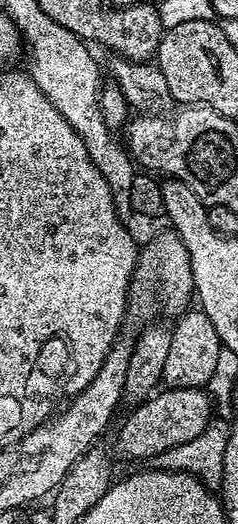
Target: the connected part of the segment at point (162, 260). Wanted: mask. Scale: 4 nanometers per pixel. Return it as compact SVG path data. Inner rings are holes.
M165 228L162 234L155 235L146 246L144 243L143 249L138 253L137 267L129 282L128 317L141 322L140 324L149 324L154 320L165 320L168 314L180 316L185 313L194 294L187 248L177 233Z

